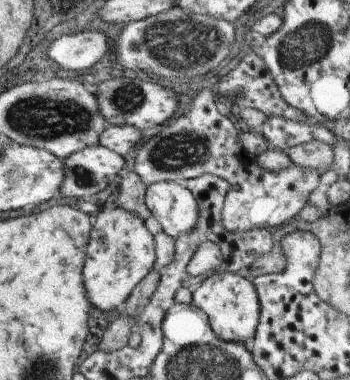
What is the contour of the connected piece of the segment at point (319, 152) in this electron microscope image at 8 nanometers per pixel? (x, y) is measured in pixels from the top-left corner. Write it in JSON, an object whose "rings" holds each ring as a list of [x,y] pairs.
{"rings":[[[310,141],[286,150],[294,165],[311,168],[324,174],[331,168],[334,160],[334,149],[320,141]]]}

